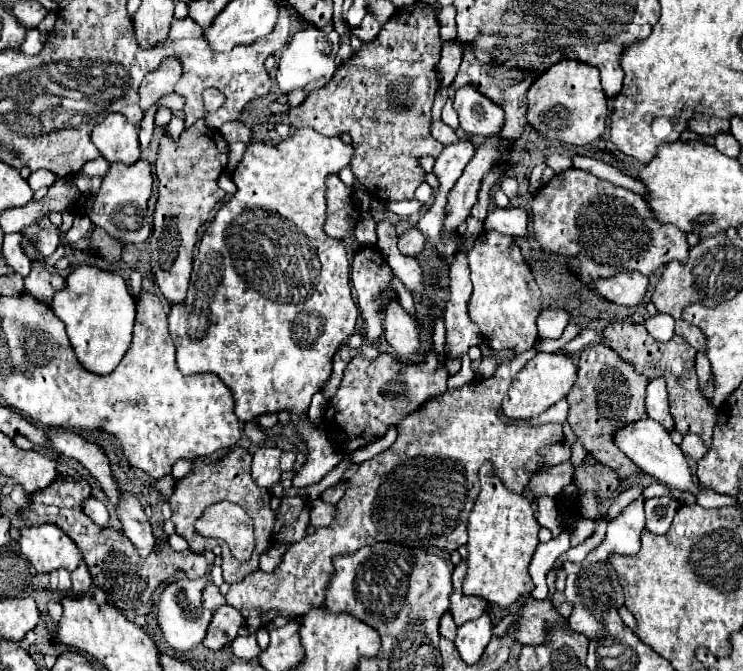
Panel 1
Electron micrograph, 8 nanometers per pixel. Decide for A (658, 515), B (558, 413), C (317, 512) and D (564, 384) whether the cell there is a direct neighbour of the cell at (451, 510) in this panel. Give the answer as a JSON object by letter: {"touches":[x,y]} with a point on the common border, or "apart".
{"A":"apart","B":{"touches":[544,423]},"C":{"touches":[333,522]},"D":{"touches":[513,379]}}

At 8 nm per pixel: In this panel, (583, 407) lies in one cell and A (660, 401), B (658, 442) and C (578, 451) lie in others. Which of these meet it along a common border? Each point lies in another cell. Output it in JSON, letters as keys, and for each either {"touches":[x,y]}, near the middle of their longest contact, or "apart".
{"A":{"touches":[644,400]},"B":{"touches":[623,451]},"C":{"touches":[582,445]}}

